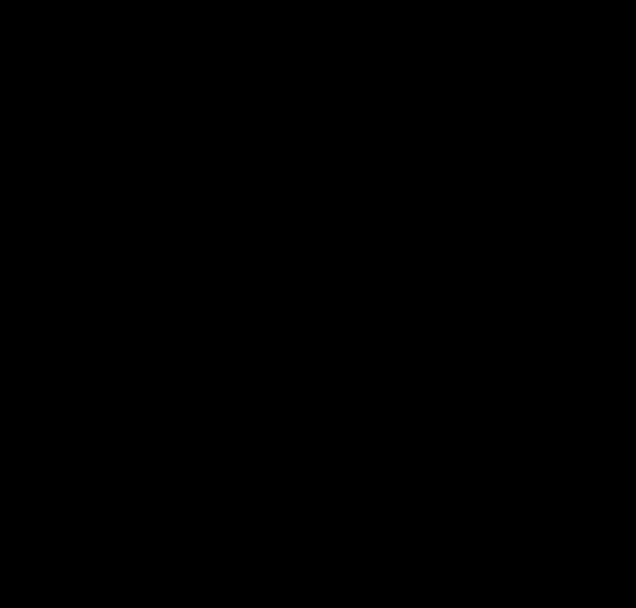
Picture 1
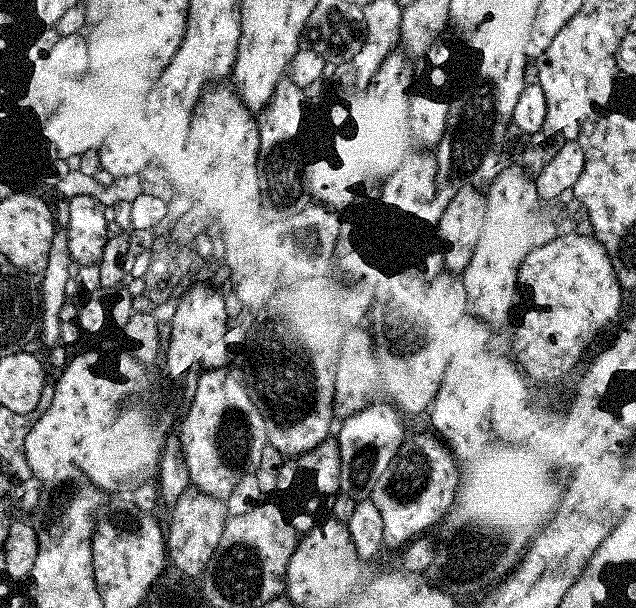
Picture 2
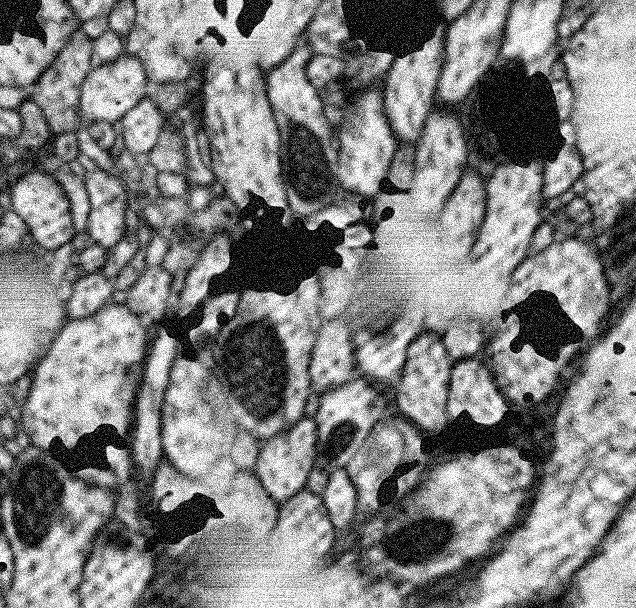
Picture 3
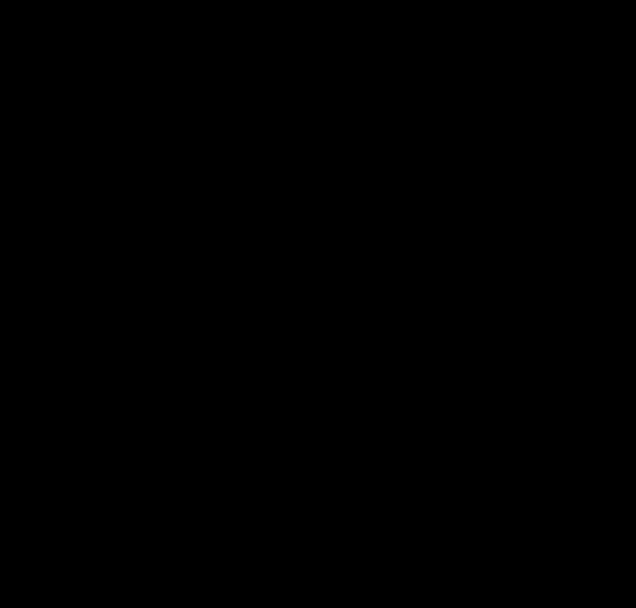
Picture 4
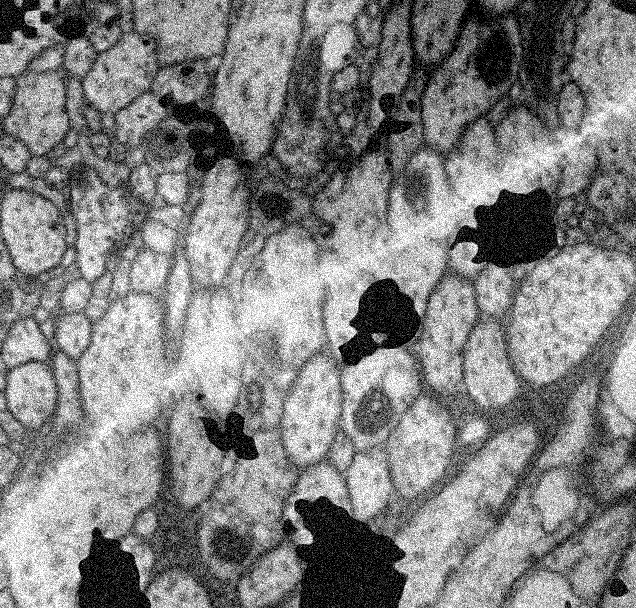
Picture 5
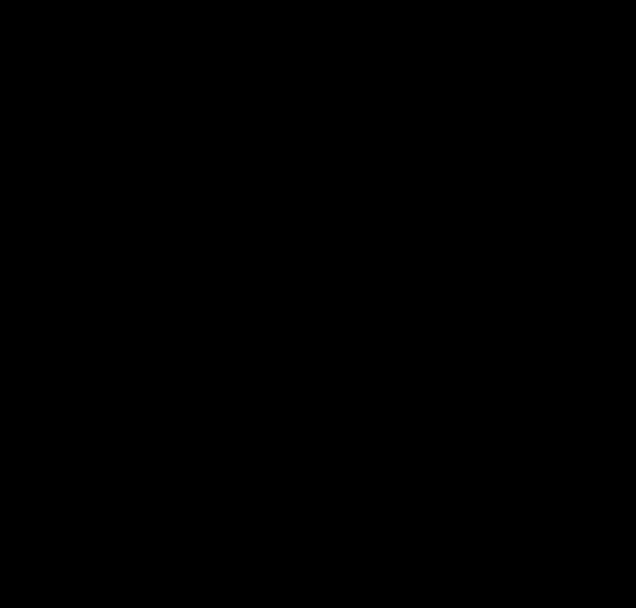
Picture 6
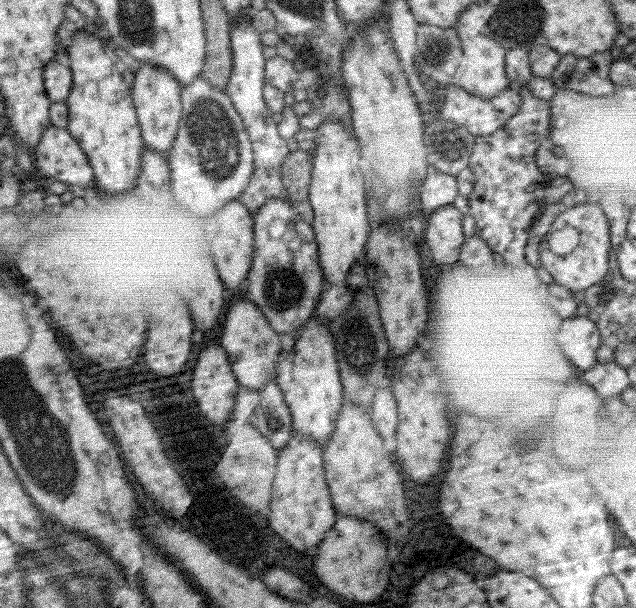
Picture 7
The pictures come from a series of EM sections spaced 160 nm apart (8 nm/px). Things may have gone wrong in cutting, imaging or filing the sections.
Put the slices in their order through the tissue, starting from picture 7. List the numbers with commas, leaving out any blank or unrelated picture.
7, 5, 3, 2

